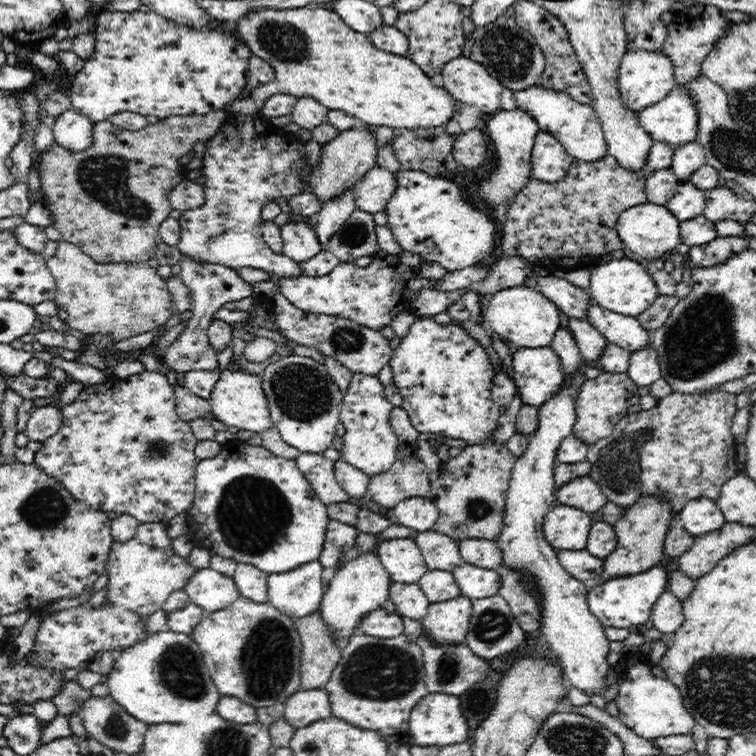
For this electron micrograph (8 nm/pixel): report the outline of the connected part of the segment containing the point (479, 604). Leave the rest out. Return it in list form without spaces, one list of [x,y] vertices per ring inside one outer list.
[[[496,594],[471,601],[473,602],[473,611],[465,644],[472,649],[474,654],[478,654],[479,658],[489,660],[496,656],[502,656],[502,654],[512,653],[522,646],[526,634],[521,630],[519,622],[504,598]]]

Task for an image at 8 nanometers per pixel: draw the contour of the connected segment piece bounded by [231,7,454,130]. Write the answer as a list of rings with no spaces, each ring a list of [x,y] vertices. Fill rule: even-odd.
[[[307,7],[286,8],[284,10],[262,8],[262,10],[250,10],[248,14],[244,14],[242,18],[238,18],[238,20],[233,22],[231,26],[233,27],[233,31],[236,31],[236,36],[251,50],[251,54],[270,63],[274,69],[275,76],[272,82],[267,82],[266,84],[254,83],[250,92],[250,96],[252,97],[252,100],[254,100],[257,108],[257,112],[255,114],[258,114],[258,116],[264,119],[268,118],[263,114],[263,106],[265,105],[266,100],[273,97],[275,94],[290,94],[298,99],[302,97],[313,98],[320,102],[320,104],[326,106],[328,110],[343,110],[344,112],[358,118],[358,120],[362,121],[364,125],[370,125],[371,127],[389,126],[396,129],[410,130],[414,130],[414,128],[430,128],[430,126],[438,127],[445,126],[448,120],[454,116],[454,98],[445,88],[442,89],[433,86],[430,81],[430,77],[409,58],[406,58],[405,56],[398,56],[397,54],[392,54],[385,50],[380,50],[372,42],[372,39],[369,37],[369,33],[359,33],[358,31],[352,30],[352,28],[343,21],[343,18],[336,11],[330,11],[320,7],[314,9]]]

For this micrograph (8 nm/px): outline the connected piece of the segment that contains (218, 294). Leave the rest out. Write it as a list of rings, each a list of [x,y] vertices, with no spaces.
[[[181,258],[180,261],[181,271],[179,277],[183,283],[190,289],[192,293],[191,311],[192,316],[189,318],[188,327],[178,339],[169,346],[168,352],[165,354],[165,366],[173,369],[176,373],[188,372],[191,370],[204,370],[204,371],[220,371],[218,358],[216,355],[219,351],[214,350],[210,344],[209,336],[207,335],[208,327],[214,314],[220,310],[224,304],[228,302],[235,302],[243,298],[252,296],[253,289],[249,283],[242,280],[231,268],[210,263],[196,263],[194,259]]]

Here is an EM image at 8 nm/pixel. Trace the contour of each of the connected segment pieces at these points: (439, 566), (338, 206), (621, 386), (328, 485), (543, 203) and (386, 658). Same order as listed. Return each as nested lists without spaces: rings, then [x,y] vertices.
[[[433,528],[417,533],[415,541],[430,570],[453,572],[457,566],[465,563],[459,553],[458,541],[436,532]]]
[[[348,190],[332,201],[323,204],[323,209],[316,217],[318,223],[314,227],[317,237],[325,247],[327,240],[342,227],[342,224],[357,210],[356,196],[353,190]]]
[[[601,370],[596,379],[584,381],[576,398],[577,421],[572,433],[590,445],[612,435],[618,421],[626,415],[626,408],[638,404],[638,389],[638,385],[634,384],[627,372],[609,373]]]
[[[300,453],[295,461],[302,474],[305,474],[308,482],[312,485],[315,495],[324,504],[349,500],[348,493],[336,480],[333,460],[320,453]]]
[[[610,155],[598,162],[574,160],[566,177],[559,182],[530,179],[526,187],[511,200],[506,212],[506,221],[500,226],[502,252],[505,256],[521,256],[552,273],[557,270],[574,272],[595,267],[602,255],[624,247],[615,230],[617,219],[624,210],[649,201],[646,197],[646,180],[647,177],[619,166]]]
[[[355,633],[344,643],[340,663],[325,688],[333,716],[349,722],[352,726],[374,730],[382,737],[401,736],[400,742],[403,742],[407,740],[409,732],[410,713],[429,694],[425,678],[423,653],[417,642],[412,642],[403,634],[396,638],[382,639]]]

